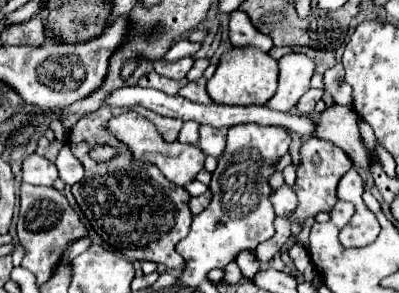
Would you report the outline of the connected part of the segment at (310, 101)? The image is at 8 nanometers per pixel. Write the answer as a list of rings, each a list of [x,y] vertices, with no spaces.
[[[308,90],[300,100],[298,100],[298,104],[296,104],[296,110],[298,110],[298,114],[310,114],[310,112],[314,112],[314,106],[316,106],[316,102],[318,100],[322,100],[322,90]]]

